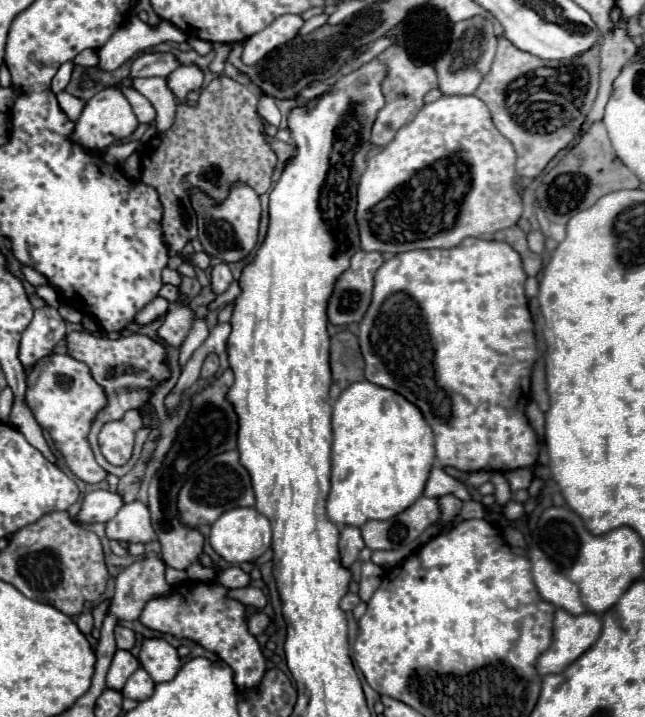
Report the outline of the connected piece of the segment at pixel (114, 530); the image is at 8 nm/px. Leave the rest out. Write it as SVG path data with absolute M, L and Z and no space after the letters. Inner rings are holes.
M134 500L124 504L120 512L106 524L106 536L118 542L150 542L156 534L150 524L148 506Z

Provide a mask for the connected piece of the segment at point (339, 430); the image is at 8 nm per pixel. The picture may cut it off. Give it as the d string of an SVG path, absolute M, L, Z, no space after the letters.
M366 380L350 384L334 402L332 432L332 488L326 506L330 522L360 528L368 520L390 520L422 496L434 464L434 436L422 412L406 398Z

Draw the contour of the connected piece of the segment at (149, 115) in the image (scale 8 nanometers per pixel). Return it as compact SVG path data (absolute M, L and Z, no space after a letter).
M122 86L122 92L124 92L124 96L128 98L130 106L134 108L134 114L136 114L138 122L142 122L142 124L154 122L156 110L154 110L154 106L148 102L148 98L144 98L138 90L134 90L134 88L130 88L130 86Z

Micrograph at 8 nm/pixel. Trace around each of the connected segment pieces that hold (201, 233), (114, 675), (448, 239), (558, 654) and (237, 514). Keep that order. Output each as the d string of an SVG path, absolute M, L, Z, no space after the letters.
M242 184L232 186L230 196L228 196L222 204L216 204L216 202L210 200L206 194L194 190L194 192L192 192L192 208L194 208L196 214L198 214L198 240L202 242L204 250L206 250L210 256L214 256L216 260L226 262L226 264L240 262L240 260L244 260L244 258L256 248L256 244L258 244L258 228L260 228L260 214L262 214L262 210L260 210L260 198L258 198L258 194L256 194L252 188L242 186Z
M118 650L114 654L114 660L112 660L112 666L108 670L108 676L106 676L106 686L112 688L112 690L118 690L122 692L128 676L132 676L132 672L136 672L136 668L140 668L138 660L126 652L126 650Z
M442 96L432 104L424 104L424 108L416 114L416 118L410 124L406 124L404 128L400 128L388 146L384 146L382 150L378 150L374 156L368 158L368 168L362 174L360 184L358 184L358 206L356 206L356 224L358 224L358 234L360 234L360 248L362 250L376 250L382 254L384 252L398 254L398 252L418 250L418 248L452 248L468 236L490 238L496 230L514 226L522 216L522 198L514 186L514 178L516 178L514 164L516 164L516 152L514 152L512 144L496 130L486 104L482 100L478 100L476 96Z
M556 610L554 616L554 638L550 648L538 658L538 674L564 672L580 654L596 644L602 630L602 620L596 614L570 616L564 610Z
M232 508L224 512L210 530L210 544L226 562L240 564L240 562L254 562L270 548L272 532L270 522L266 516L262 516L256 508Z

